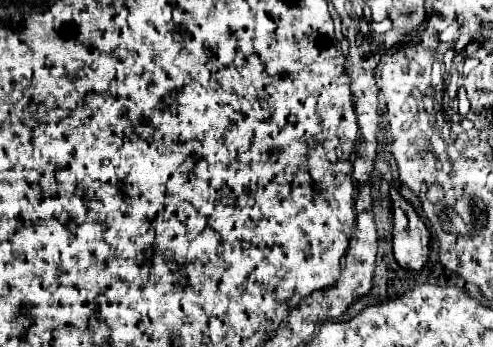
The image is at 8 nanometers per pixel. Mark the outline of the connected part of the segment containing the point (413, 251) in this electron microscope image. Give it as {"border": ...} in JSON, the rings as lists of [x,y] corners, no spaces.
{"border":[[[391,194],[393,252],[397,262],[409,270],[421,270],[429,256],[429,230],[415,208],[399,194]]]}

